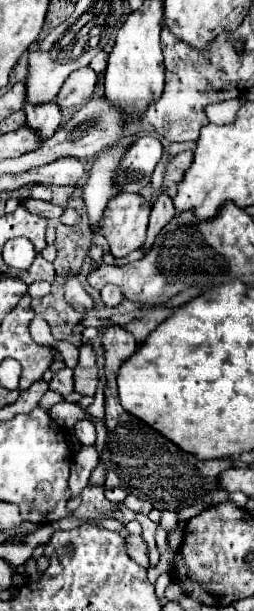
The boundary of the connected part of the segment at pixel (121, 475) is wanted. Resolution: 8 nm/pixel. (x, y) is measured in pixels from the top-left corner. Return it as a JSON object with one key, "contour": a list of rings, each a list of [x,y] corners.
{"contour":[[[111,325],[109,329],[101,331],[101,345],[103,345],[103,357],[105,357],[105,425],[107,425],[107,443],[103,449],[103,463],[107,469],[105,487],[123,487],[127,493],[139,495],[139,499],[149,501],[155,509],[167,509],[177,513],[185,505],[195,505],[201,501],[201,497],[209,491],[219,489],[217,477],[221,471],[231,467],[229,459],[213,459],[213,461],[201,461],[191,453],[185,453],[171,441],[167,441],[163,435],[147,427],[137,417],[123,411],[119,397],[117,397],[117,371],[127,361],[135,349],[137,343],[129,331],[123,327]]]}

